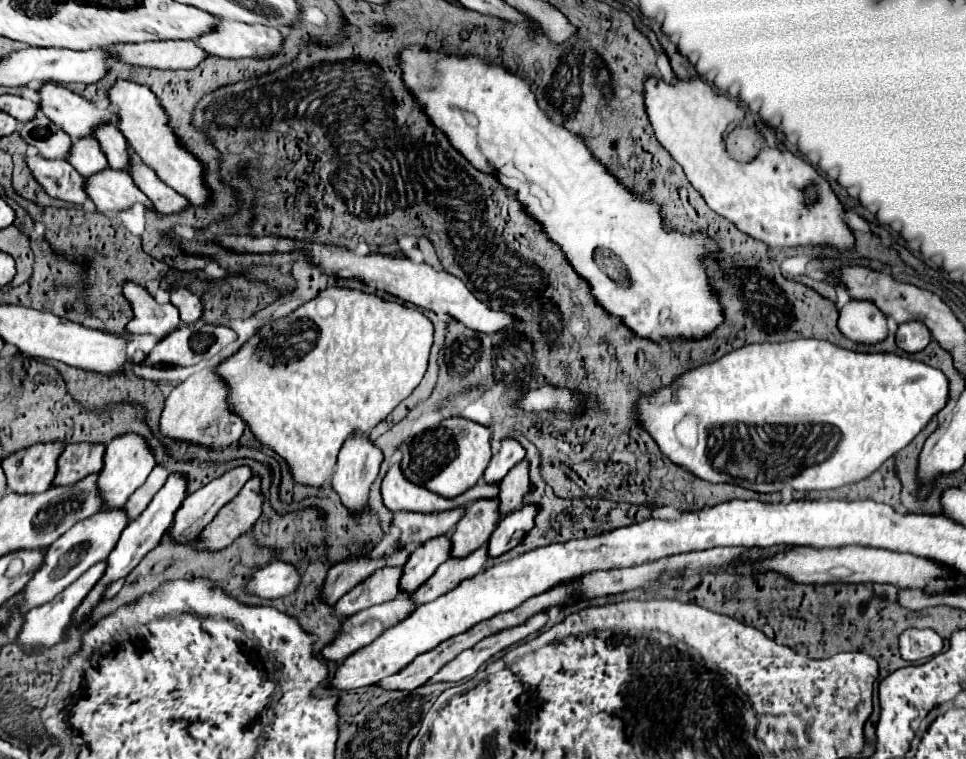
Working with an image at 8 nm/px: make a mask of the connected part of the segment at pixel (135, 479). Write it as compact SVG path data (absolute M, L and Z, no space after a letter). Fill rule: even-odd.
M120 434L116 436L108 446L106 446L106 454L104 454L104 468L100 472L98 478L98 486L100 492L104 494L104 508L112 508L112 506L124 506L128 502L128 498L134 494L136 488L140 488L148 474L152 472L152 468L156 466L154 460L154 452L148 444L148 440L140 434Z

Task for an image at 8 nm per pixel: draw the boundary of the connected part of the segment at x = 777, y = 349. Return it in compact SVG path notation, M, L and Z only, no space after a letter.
M792 340L784 344L752 344L738 350L732 350L730 354L722 356L720 360L700 364L680 376L676 376L668 386L660 386L658 390L644 394L636 400L632 412L634 422L646 430L654 442L660 446L660 450L678 466L688 468L694 476L712 482L712 484L736 484L754 492L782 492L782 490L830 490L840 488L844 484L854 484L870 476L874 470L878 470L890 456L894 456L898 450L902 450L944 406L948 404L948 378L942 370L928 366L924 362L898 356L898 354L864 354L864 352L852 352L842 350L826 340Z

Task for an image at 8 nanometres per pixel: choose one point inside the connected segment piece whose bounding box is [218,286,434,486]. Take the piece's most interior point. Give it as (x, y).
(342, 362)

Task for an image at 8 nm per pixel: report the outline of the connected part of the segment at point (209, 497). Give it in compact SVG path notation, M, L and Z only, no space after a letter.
M238 466L238 468L232 468L228 470L226 474L222 474L220 478L214 478L212 482L208 482L204 488L200 488L198 492L194 494L188 494L186 500L184 500L184 506L178 508L176 512L176 518L174 518L174 524L170 528L170 534L176 538L176 540L190 540L190 538L196 538L212 520L214 516L218 514L220 508L224 508L244 486L244 482L252 476L252 468L250 466Z

